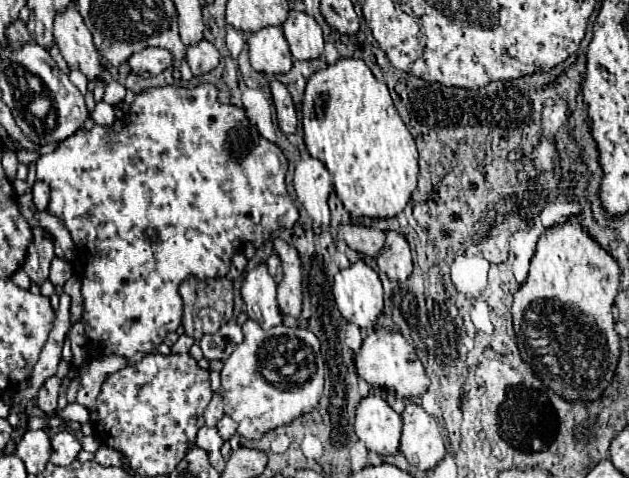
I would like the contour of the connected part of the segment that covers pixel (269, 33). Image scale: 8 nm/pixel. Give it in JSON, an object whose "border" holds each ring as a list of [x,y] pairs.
{"border":[[[265,27],[249,37],[249,55],[251,67],[265,75],[289,73],[293,65],[293,57],[289,53],[289,45],[283,37],[281,27]]]}

